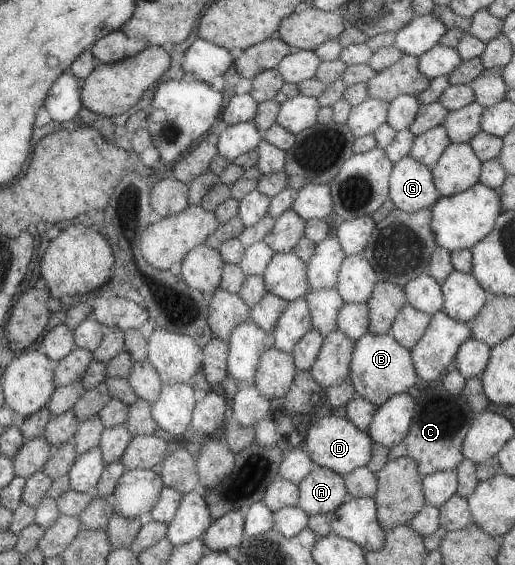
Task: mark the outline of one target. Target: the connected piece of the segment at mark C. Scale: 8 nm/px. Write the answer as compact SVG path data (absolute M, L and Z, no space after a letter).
M416 376L416 382L406 390L406 393L414 400L412 401L414 402L414 412L412 420L410 421L410 428L408 428L406 436L398 442L397 445L388 449L387 457L389 460L400 457L411 458L411 460L415 462L417 472L421 477L438 471L452 471L460 464L460 461L463 459L461 453L462 439L470 423L473 421L472 410L468 404L466 404L462 393L455 395L448 394L448 392L442 388L441 380L441 376L438 376L433 382L426 382Z

